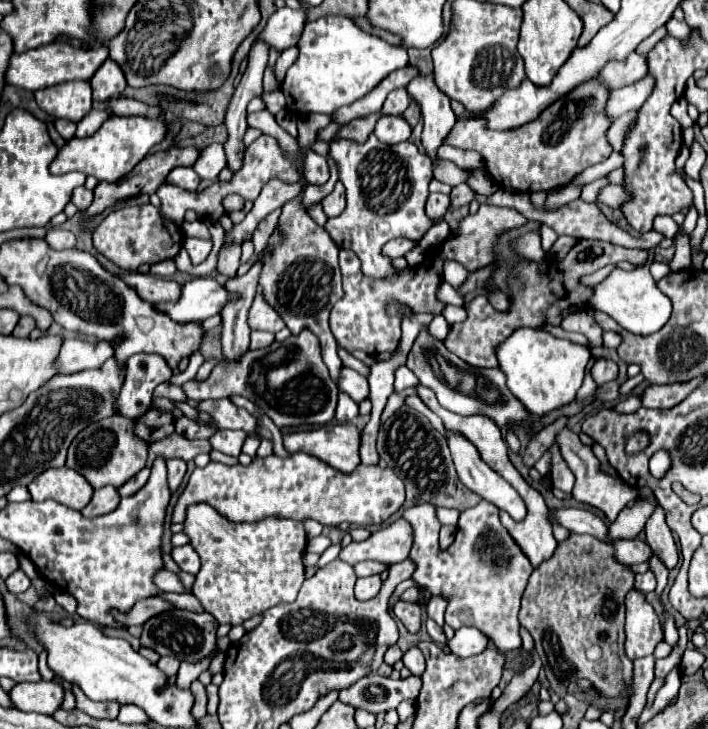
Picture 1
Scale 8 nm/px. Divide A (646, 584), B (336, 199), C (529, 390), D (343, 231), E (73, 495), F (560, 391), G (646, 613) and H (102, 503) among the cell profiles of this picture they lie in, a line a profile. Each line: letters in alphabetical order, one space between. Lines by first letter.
A
B
C F
D
E
G
H

